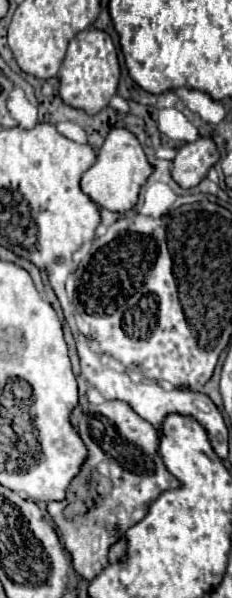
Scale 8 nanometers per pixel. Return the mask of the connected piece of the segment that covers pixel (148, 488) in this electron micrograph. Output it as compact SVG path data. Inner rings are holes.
M105 401L87 407L77 423L77 433L89 449L87 459L71 481L67 497L47 505L61 531L65 549L73 555L73 569L85 579L95 579L109 565L109 549L123 539L129 527L145 517L145 509L161 491L179 487L159 459L159 431L141 419L125 401Z

